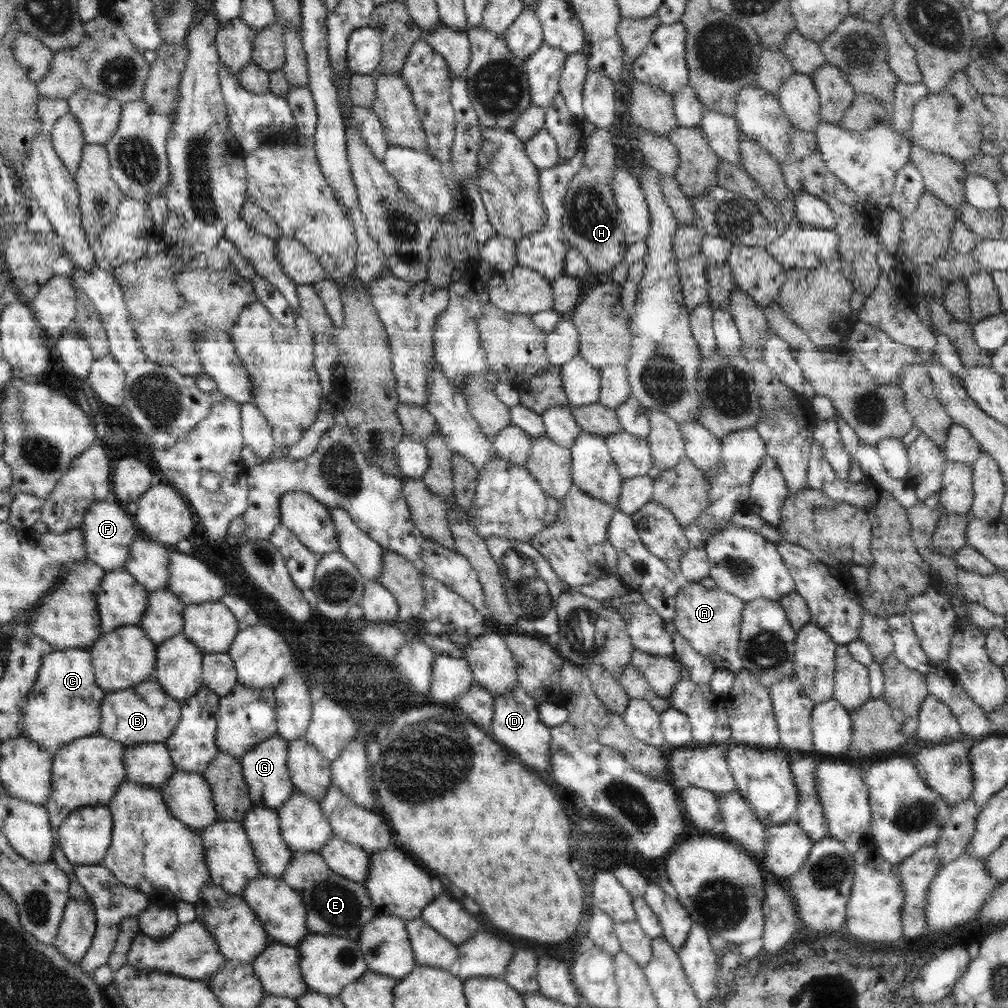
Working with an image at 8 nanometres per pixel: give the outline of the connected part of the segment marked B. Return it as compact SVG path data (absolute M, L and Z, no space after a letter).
M154 679L134 687L105 693L100 712L100 734L125 746L143 742L164 743L173 733L181 717L180 702L168 696Z

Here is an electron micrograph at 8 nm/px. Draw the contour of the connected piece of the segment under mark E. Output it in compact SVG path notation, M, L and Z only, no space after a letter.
M293 851L290 863L281 878L300 893L307 910L309 933L357 941L363 926L377 915L366 887L330 871L320 853Z

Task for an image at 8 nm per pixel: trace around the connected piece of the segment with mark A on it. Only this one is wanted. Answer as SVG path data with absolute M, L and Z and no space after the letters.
M683 581L675 596L675 613L673 625L688 642L689 645L710 659L715 668L723 668L733 673L743 669L738 643L740 640L740 623L744 602L736 595L724 592L717 587L706 588L699 582Z

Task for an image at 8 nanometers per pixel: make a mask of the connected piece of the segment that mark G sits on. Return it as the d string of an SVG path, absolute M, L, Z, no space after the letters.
M275 733L259 742L241 758L244 780L254 806L277 810L296 791L288 772L287 754L288 742Z

